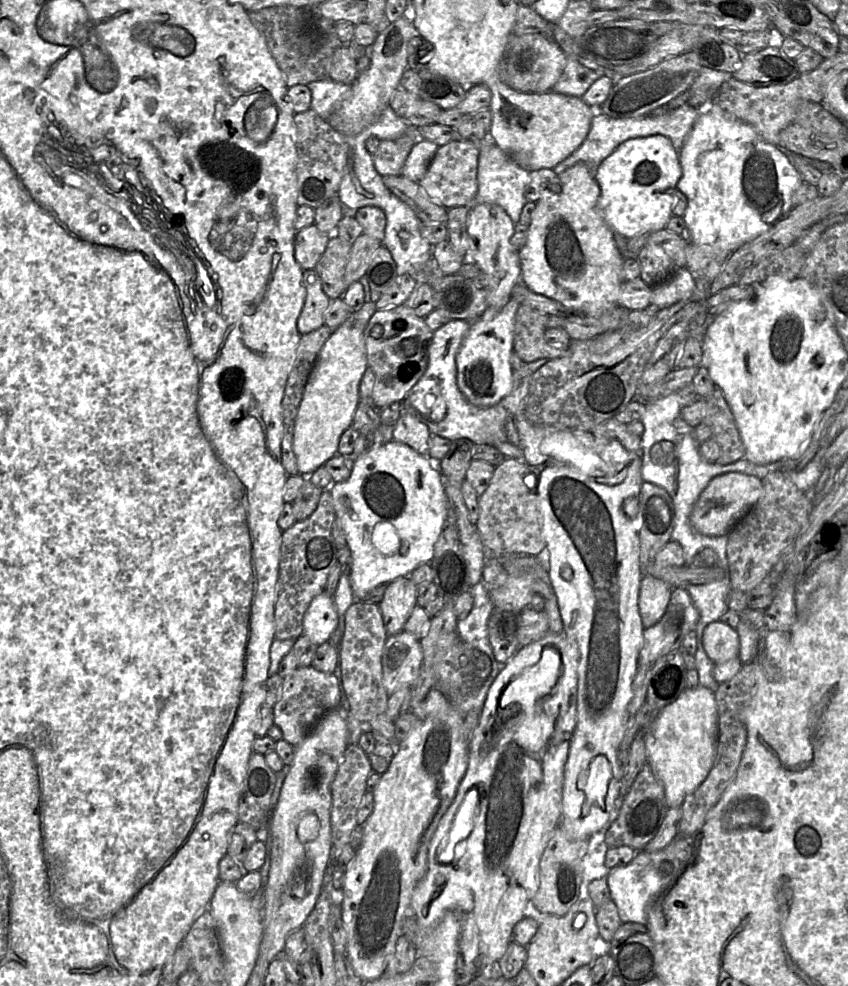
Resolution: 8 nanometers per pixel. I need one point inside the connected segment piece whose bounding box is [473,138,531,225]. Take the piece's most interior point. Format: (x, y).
(501, 181)

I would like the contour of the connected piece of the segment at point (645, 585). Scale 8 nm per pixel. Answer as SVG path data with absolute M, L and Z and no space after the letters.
M649 574L641 580L638 607L644 629L655 625L665 614L672 594L672 587Z

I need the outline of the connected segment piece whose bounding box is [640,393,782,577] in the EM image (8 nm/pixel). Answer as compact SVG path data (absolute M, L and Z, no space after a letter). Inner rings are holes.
M677 393L659 398L646 404L645 413L641 419L644 432L641 436L640 457L642 459L643 481L654 483L664 488L672 498L674 505L674 527L671 540L678 542L683 548L686 565L689 556L695 556L704 548L711 548L717 554L716 565L728 573L727 559L728 534L708 536L697 532L691 525L690 515L700 494L710 481L721 474L739 472L755 476L761 480L772 471L780 471L782 461L768 464L754 464L746 459L722 465L718 462L704 460L699 451L700 444L696 439L695 428L688 425L681 416L682 400Z

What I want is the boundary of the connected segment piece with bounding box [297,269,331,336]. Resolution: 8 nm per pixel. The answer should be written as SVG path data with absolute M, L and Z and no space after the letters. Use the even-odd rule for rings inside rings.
M315 269L303 271L303 282L306 295L297 321L297 328L302 336L324 324L325 312L331 303Z

